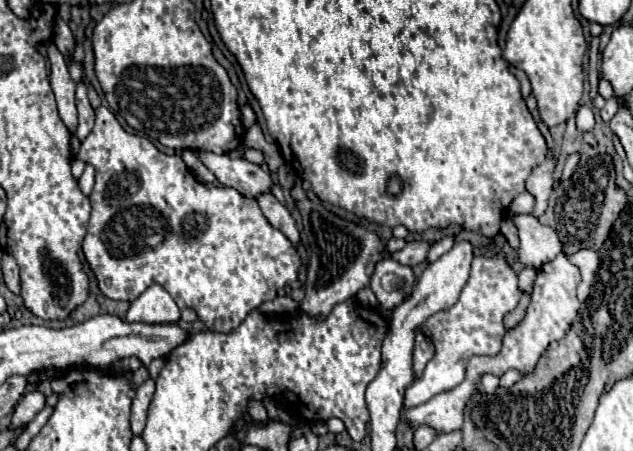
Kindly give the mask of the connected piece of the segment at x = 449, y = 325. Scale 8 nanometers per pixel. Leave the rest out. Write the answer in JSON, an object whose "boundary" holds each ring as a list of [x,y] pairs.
{"boundary":[[[476,256],[472,260],[470,278],[458,298],[458,302],[442,312],[436,312],[428,318],[428,328],[432,332],[432,342],[436,346],[434,358],[428,362],[422,376],[414,378],[404,394],[404,408],[414,408],[436,394],[448,392],[456,388],[466,374],[468,358],[474,354],[496,354],[500,350],[500,342],[506,334],[502,318],[506,312],[514,310],[520,298],[518,276],[508,266],[508,262],[500,256]]]}

